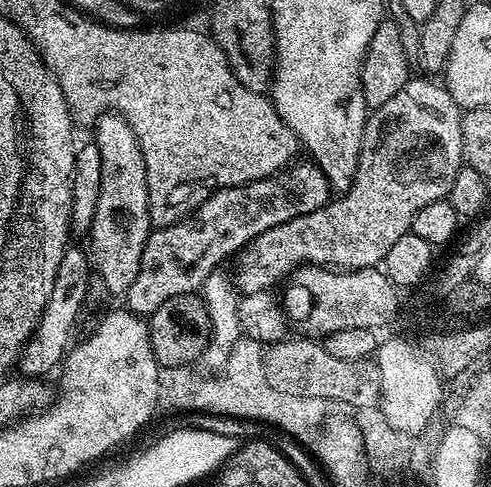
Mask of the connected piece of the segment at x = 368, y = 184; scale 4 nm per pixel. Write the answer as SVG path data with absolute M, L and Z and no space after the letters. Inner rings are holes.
M414 76L406 81L404 88L396 92L396 96L388 100L388 104L373 107L372 113L366 119L362 155L358 161L354 185L349 190L327 202L316 212L296 216L284 224L276 224L276 228L268 228L268 232L260 232L260 236L242 247L242 263L238 266L238 283L236 282L237 289L242 294L270 290L278 281L281 283L307 264L319 268L345 268L350 272L377 267L385 263L388 248L392 248L392 244L396 244L400 236L410 233L410 225L416 212L420 212L424 204L441 202L449 195L452 180L456 180L464 165L463 111L456 104L456 100L452 100L441 81L421 77Z

